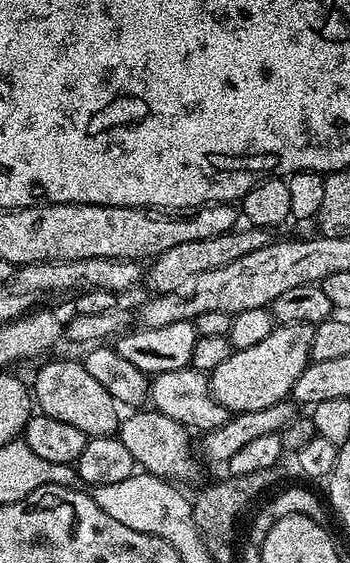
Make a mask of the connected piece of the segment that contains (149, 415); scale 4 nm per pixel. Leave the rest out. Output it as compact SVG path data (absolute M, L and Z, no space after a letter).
M138 409L127 415L130 416L121 420L116 438L124 441L128 453L132 453L135 464L145 474L179 481L178 479L190 479L197 473L199 460L196 458L195 448L194 451L190 448L191 432L181 423L172 421L172 417L164 417L153 409Z

